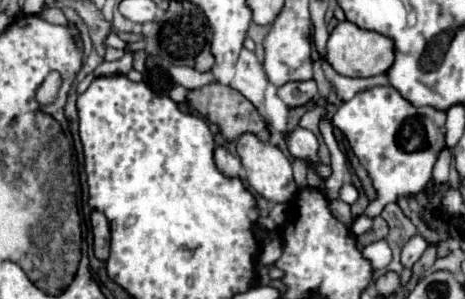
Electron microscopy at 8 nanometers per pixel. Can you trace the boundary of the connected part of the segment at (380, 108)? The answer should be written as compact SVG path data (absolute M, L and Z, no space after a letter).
M377 86L365 92L359 92L355 98L351 98L349 102L343 102L337 108L337 114L333 116L333 126L347 136L353 152L357 154L359 162L367 168L373 180L373 186L379 192L377 200L373 200L365 210L367 218L379 216L383 206L389 202L395 202L397 196L411 196L413 192L421 192L421 188L427 186L427 182L431 180L433 164L441 148L445 146L445 120L447 120L445 110L437 110L433 106L415 106L391 86Z

